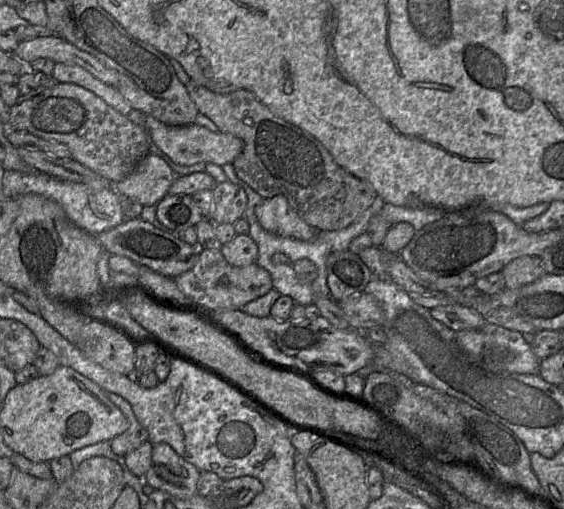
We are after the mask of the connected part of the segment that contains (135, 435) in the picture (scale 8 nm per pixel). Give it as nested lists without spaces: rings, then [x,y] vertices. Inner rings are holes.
[[[108,392],[110,400],[122,411],[128,420],[128,428],[110,440],[112,451],[119,456],[126,456],[129,452],[139,447],[148,440],[147,430],[137,420],[131,404],[118,394]]]

